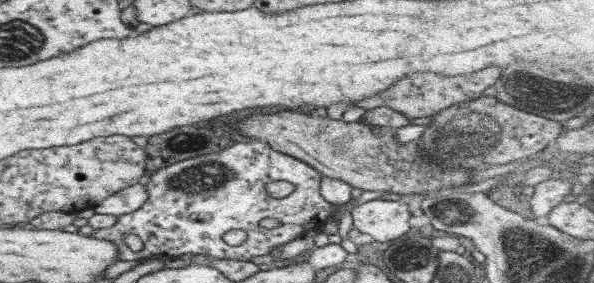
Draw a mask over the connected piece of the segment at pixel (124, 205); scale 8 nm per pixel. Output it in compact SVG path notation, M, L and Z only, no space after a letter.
M136 183L110 194L104 200L96 203L93 210L96 214L108 214L117 217L134 212L142 206L147 198L146 186Z

